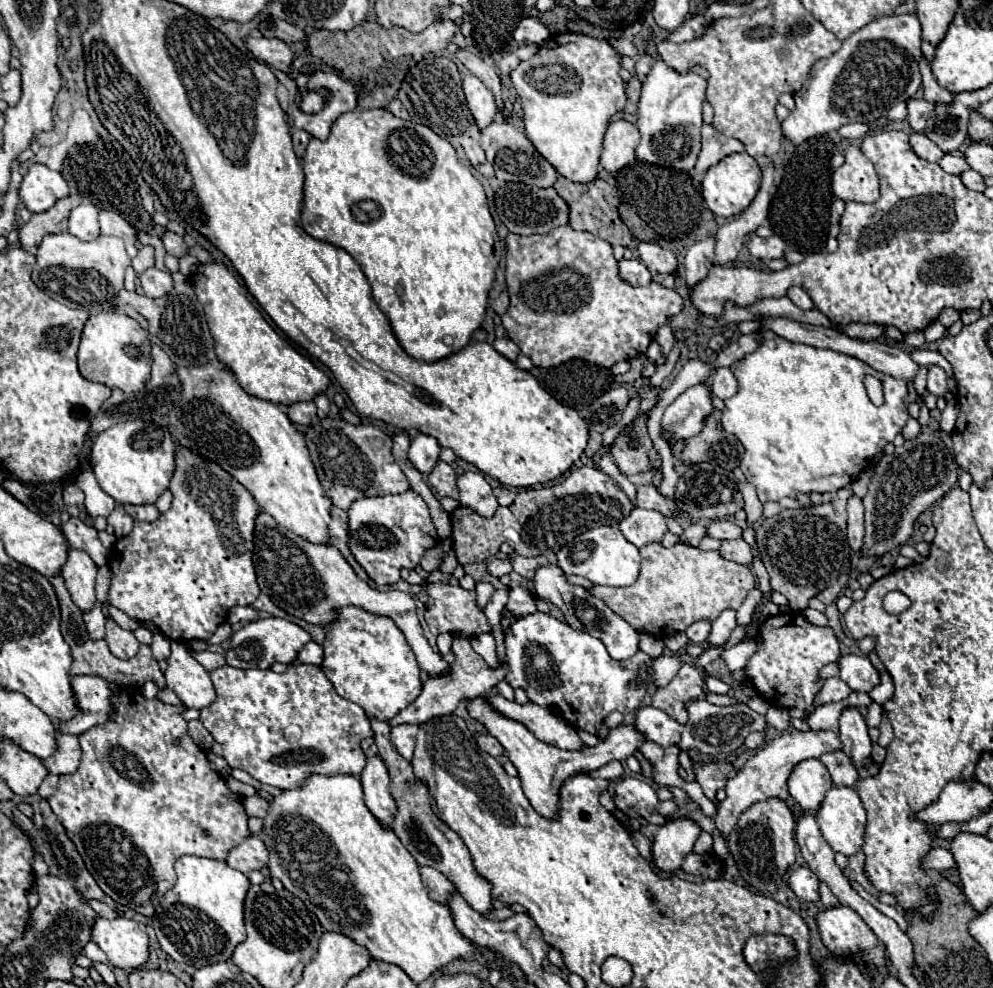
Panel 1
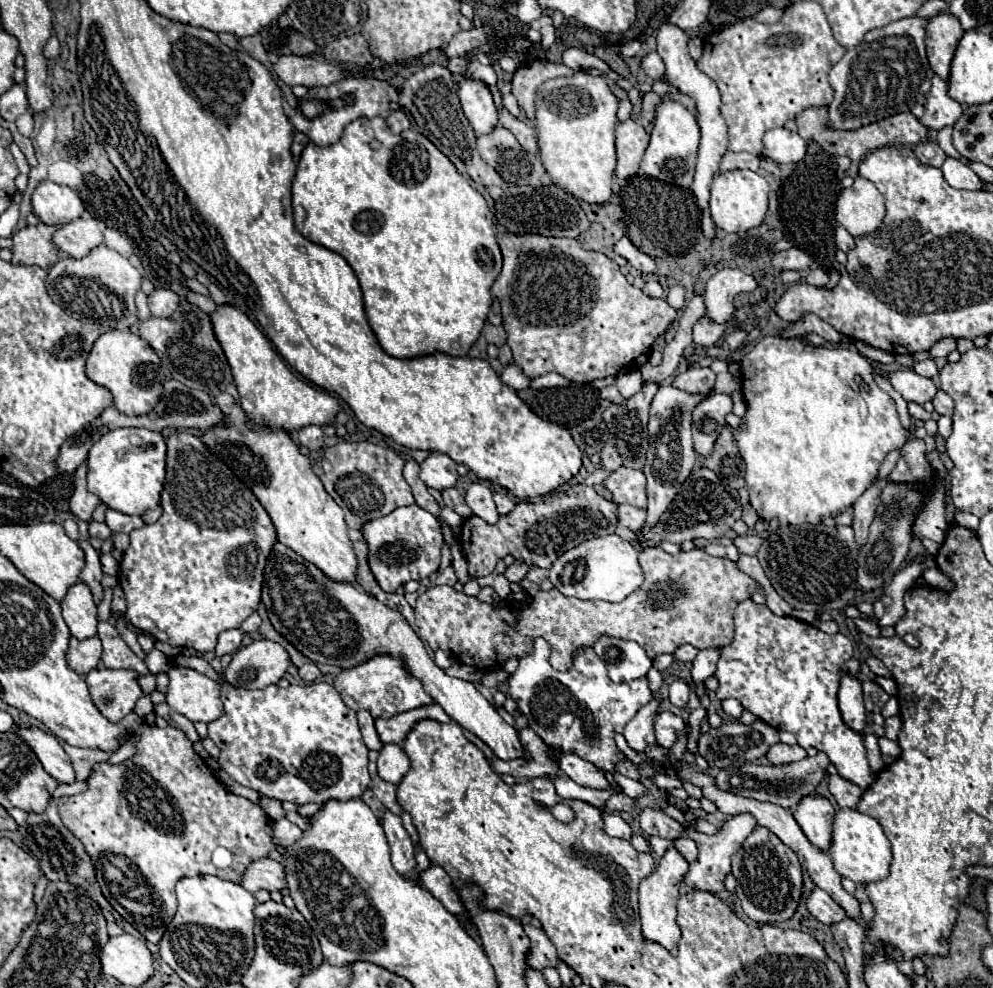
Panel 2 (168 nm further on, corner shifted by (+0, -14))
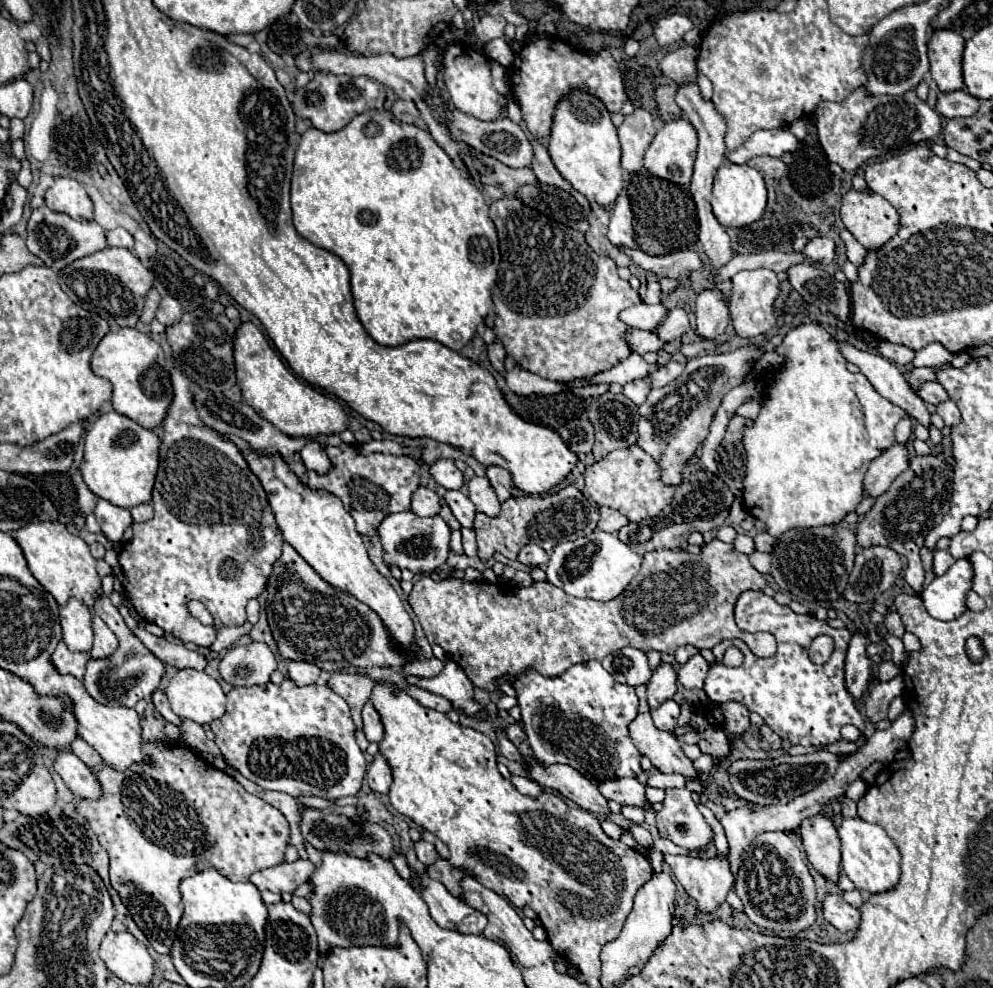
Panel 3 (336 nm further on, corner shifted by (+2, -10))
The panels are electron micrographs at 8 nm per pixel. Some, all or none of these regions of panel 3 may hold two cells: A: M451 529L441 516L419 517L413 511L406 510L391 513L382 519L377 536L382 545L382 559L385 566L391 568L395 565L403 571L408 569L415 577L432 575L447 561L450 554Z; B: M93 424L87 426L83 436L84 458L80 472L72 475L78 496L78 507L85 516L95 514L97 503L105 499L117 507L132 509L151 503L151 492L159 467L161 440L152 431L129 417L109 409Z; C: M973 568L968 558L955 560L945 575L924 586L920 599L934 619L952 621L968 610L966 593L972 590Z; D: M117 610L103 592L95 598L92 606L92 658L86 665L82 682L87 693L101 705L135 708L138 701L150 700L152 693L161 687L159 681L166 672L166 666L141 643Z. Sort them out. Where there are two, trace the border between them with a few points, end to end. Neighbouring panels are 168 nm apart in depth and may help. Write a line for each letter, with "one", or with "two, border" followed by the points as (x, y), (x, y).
A: one
B: two, border (80, 472), (86, 486), (99, 497)
C: one
D: two, border (94, 616), (97, 615), (108, 626), (116, 637), (118, 646), (107, 658), (91, 658)

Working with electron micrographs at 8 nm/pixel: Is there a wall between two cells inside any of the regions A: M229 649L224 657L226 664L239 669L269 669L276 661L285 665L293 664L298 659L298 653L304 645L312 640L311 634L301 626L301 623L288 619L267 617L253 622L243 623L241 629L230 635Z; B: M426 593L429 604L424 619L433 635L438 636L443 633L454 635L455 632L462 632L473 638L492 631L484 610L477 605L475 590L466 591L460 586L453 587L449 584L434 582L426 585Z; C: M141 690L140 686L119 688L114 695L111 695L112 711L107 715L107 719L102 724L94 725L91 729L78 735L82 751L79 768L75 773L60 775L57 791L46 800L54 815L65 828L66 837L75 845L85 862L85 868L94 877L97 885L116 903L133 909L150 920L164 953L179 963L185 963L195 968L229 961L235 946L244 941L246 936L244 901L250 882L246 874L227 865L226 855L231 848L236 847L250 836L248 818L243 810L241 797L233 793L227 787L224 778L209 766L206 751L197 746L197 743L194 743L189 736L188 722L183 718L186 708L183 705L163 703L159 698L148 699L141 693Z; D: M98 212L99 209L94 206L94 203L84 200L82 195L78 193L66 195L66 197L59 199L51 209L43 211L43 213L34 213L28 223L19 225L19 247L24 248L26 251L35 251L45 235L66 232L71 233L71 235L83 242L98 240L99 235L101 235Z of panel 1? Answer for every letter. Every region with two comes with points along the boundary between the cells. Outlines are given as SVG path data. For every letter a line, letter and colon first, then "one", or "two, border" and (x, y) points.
A: one
B: one
C: two, border (225, 862), (194, 854), (182, 854), (173, 864), (176, 880), (163, 894), (150, 919)
D: two, border (83, 200), (68, 214), (68, 231)

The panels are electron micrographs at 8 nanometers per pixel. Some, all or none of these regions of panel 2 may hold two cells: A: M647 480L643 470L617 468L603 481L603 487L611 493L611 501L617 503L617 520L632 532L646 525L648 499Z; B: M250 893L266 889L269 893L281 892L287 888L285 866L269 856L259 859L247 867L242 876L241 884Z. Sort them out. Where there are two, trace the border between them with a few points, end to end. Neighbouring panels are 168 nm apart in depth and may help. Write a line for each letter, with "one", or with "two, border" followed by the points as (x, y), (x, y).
A: two, border (618, 506), (621, 503), (627, 503), (645, 510)
B: one

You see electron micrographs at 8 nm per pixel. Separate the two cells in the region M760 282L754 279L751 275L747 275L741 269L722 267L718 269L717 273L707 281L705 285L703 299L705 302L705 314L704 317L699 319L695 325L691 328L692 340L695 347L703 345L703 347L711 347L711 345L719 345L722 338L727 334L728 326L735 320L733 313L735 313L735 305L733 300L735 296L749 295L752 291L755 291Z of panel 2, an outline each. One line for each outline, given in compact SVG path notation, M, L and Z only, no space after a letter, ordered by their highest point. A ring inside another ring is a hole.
M722 267L707 281L703 299L705 302L704 317L709 322L723 324L735 320L735 296L749 295L755 291L760 282L741 269Z
M702 317L691 328L692 340L695 347L703 345L703 347L711 347L711 345L719 345L722 338L727 334L730 323L717 324L709 322L709 319Z

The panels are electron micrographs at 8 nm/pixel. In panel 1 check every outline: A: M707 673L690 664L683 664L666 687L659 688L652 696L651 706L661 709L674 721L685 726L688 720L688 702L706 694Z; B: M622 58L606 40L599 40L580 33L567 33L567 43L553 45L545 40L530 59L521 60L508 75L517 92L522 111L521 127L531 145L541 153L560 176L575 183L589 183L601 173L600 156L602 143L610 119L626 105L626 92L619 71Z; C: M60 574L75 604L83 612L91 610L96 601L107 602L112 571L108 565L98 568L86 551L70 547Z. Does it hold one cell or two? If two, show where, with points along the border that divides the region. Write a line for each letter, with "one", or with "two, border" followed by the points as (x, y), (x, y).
A: one
B: one
C: two, border (98, 568), (95, 575), (95, 597), (97, 600)

